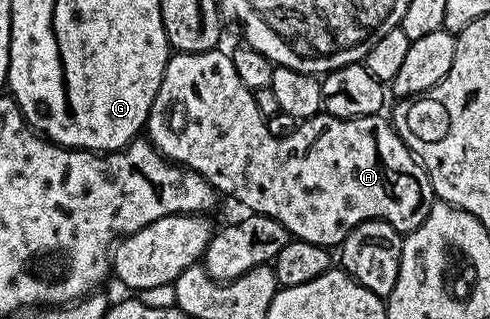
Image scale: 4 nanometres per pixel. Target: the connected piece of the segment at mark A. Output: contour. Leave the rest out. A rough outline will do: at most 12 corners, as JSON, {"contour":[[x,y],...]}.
{"contour":[[170,55],[148,143],[292,239],[435,203],[384,115],[271,134],[232,55]]}

